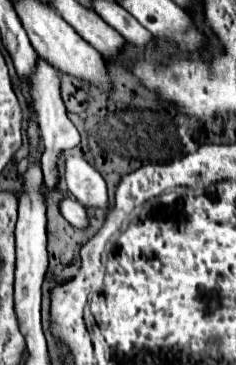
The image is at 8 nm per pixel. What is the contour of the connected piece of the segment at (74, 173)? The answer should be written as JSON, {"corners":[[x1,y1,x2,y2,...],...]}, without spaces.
{"corners":[[79,156,65,160,63,178,67,182,69,192,83,204,83,206,97,206,107,208,107,188,103,176]]}

